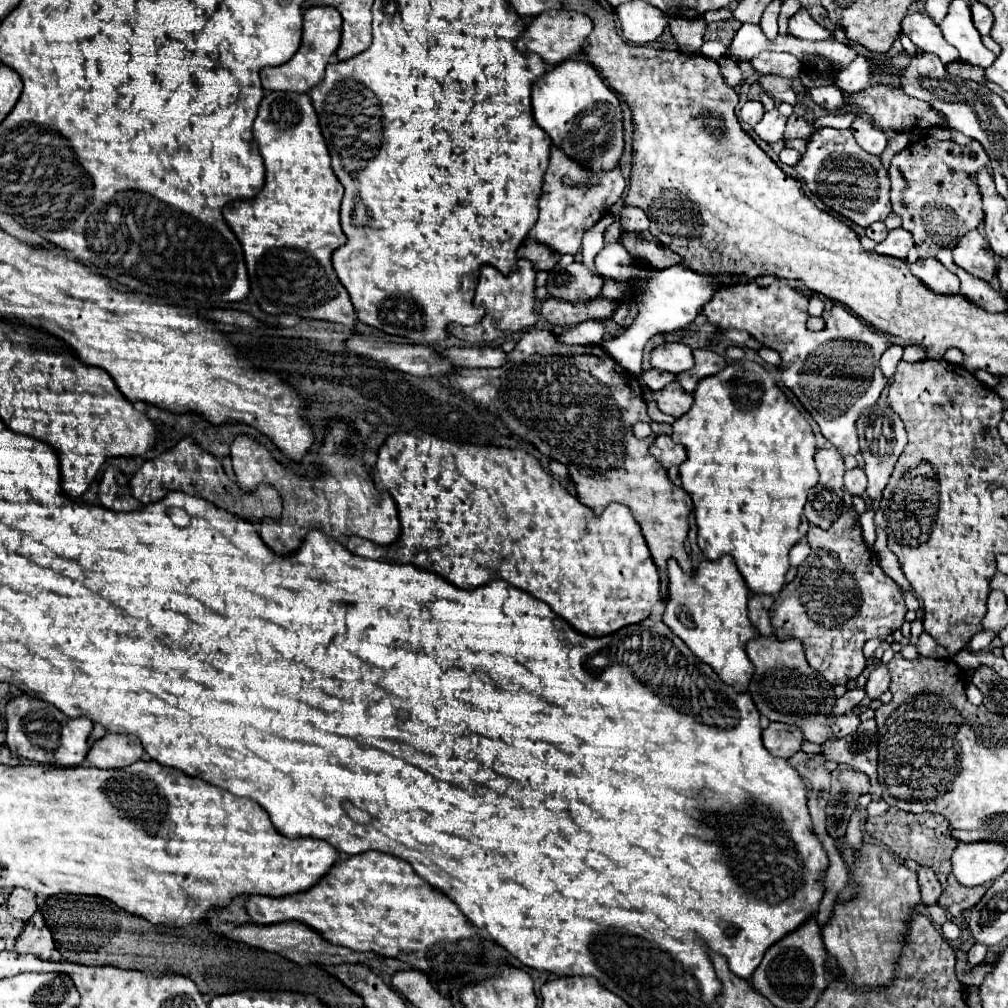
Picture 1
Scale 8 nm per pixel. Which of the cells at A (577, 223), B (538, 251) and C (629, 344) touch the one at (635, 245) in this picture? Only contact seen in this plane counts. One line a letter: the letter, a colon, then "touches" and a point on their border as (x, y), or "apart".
A: apart
B: apart
C: touches (655, 268)

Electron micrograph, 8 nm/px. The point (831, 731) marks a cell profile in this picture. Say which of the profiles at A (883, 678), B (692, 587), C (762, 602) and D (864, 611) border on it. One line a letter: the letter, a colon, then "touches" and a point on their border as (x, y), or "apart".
A: apart
B: touches (750, 660)
C: touches (766, 636)
D: touches (805, 657)

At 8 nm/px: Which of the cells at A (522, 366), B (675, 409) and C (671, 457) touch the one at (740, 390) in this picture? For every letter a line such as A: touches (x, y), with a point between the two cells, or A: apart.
A: touches (689, 495)
B: touches (690, 407)
C: touches (682, 446)

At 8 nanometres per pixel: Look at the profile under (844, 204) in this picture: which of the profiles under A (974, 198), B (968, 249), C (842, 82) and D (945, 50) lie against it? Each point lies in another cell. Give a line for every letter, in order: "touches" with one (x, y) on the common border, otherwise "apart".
A: touches (890, 189)
B: apart
C: apart
D: apart

